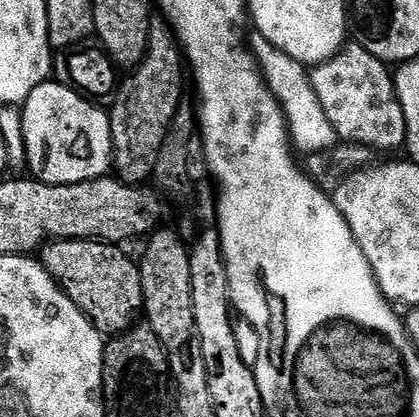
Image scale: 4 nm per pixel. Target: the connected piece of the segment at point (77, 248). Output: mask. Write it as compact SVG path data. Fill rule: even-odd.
M90 239L52 241L42 251L44 267L60 290L105 337L131 332L144 310L137 260L120 251L119 246Z

